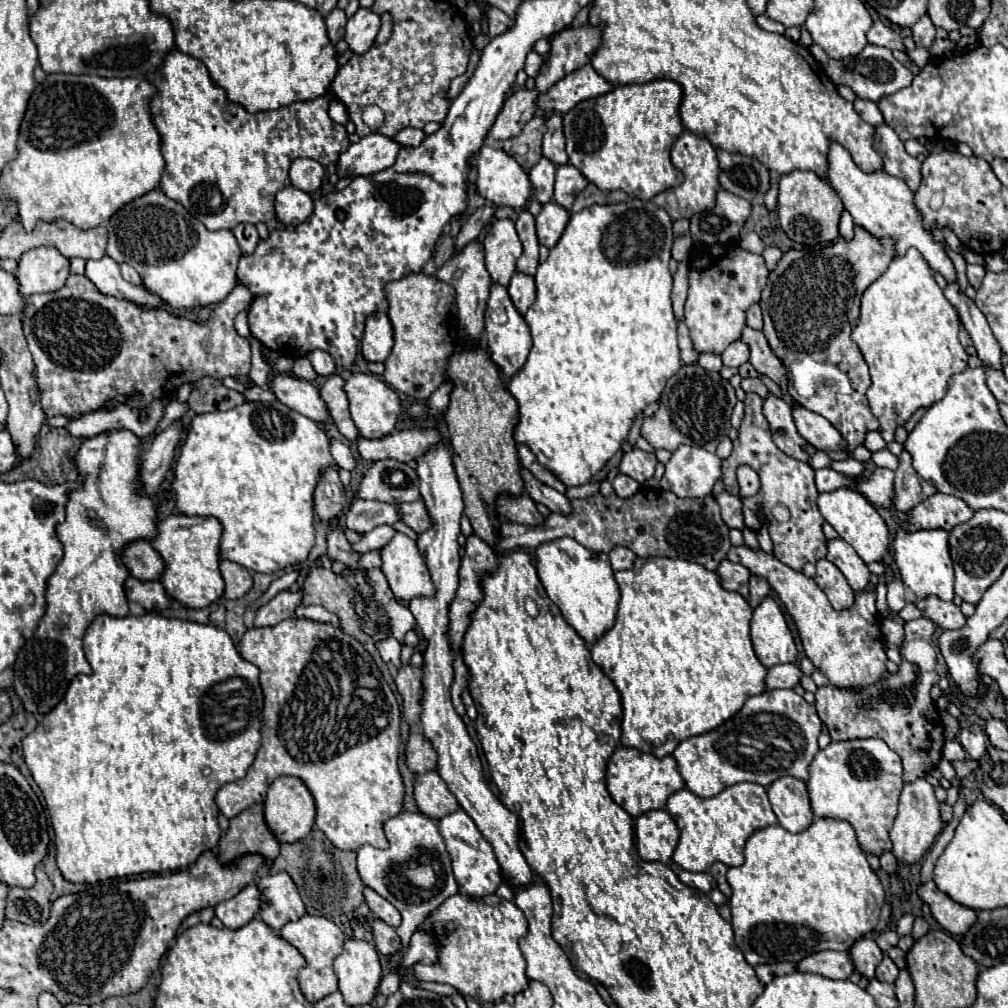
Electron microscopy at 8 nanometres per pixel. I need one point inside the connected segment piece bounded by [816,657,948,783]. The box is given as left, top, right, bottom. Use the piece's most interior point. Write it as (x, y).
(899, 710)

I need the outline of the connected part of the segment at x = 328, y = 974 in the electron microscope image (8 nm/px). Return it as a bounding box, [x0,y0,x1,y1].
[278,915,346,1003]

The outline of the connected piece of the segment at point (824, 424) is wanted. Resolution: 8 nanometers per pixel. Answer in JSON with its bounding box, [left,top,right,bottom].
[792,405,844,451]

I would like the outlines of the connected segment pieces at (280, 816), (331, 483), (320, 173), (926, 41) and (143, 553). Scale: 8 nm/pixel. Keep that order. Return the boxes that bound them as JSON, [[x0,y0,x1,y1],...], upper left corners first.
[[264,777,314,843],[314,465,344,521],[290,159,324,193],[912,15,936,47],[120,539,164,581]]

